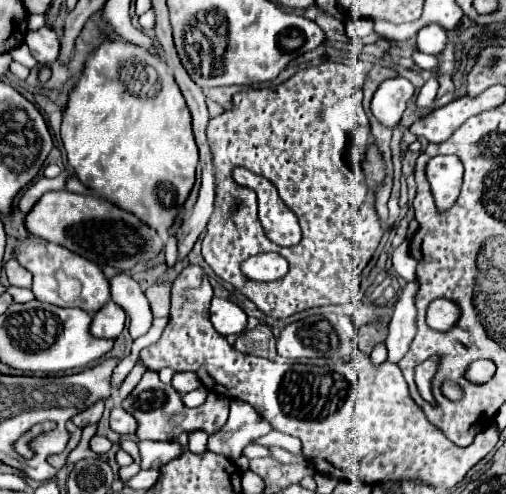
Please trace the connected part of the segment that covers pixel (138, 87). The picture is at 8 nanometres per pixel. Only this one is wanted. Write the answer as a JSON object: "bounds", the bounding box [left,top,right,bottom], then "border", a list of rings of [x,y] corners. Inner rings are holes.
{"bounds":[62,40,198,233],"border":[[[125,40],[104,41],[98,45],[86,57],[80,81],[70,93],[62,117],[62,141],[68,163],[84,185],[96,189],[102,197],[134,213],[160,233],[166,233],[172,227],[194,185],[198,147],[192,135],[190,111],[164,61],[154,59],[142,47]]]}

